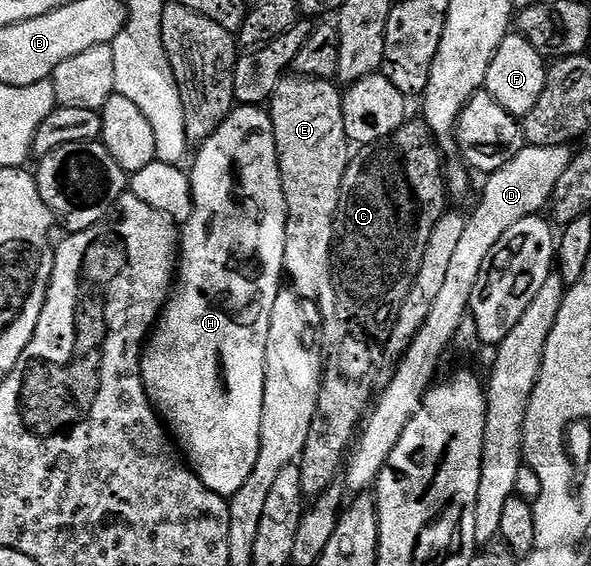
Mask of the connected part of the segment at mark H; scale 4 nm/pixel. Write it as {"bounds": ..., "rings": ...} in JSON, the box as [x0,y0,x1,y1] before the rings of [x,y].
{"bounds":[143,106,287,497],"rings":[[[236,106],[228,115],[227,120],[203,140],[198,151],[195,168],[190,168],[189,171],[195,208],[189,221],[181,227],[181,258],[177,264],[173,294],[170,296],[165,313],[159,316],[157,326],[152,330],[143,348],[143,384],[156,408],[164,412],[167,410],[171,414],[170,426],[173,428],[174,438],[189,459],[189,454],[191,454],[190,462],[201,482],[209,489],[213,489],[213,493],[230,497],[237,493],[237,489],[241,489],[241,485],[245,485],[245,481],[249,481],[249,473],[253,473],[253,465],[257,465],[261,437],[261,409],[265,393],[265,349],[269,341],[269,317],[273,317],[273,301],[277,301],[281,290],[279,278],[284,278],[285,275],[283,262],[287,236],[287,194],[283,192],[283,186],[279,180],[279,154],[275,144],[275,130],[271,124],[270,114],[262,106]]]}

